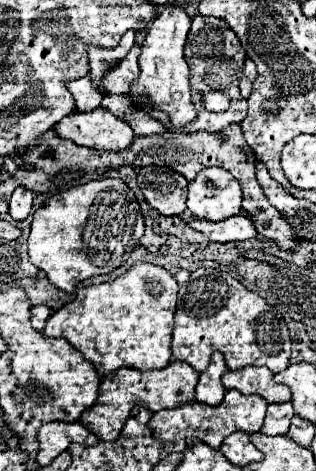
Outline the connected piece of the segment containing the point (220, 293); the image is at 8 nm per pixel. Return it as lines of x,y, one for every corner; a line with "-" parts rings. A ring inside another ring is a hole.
198,269
178,291
172,353
174,359
186,361
202,373
214,351
222,351
230,371
248,365
264,365
272,373
278,373
290,365
292,341
286,323
278,321
276,311
260,295
248,291
228,273

